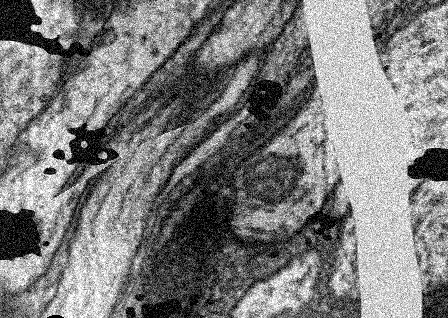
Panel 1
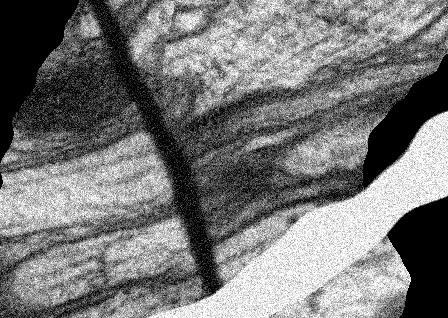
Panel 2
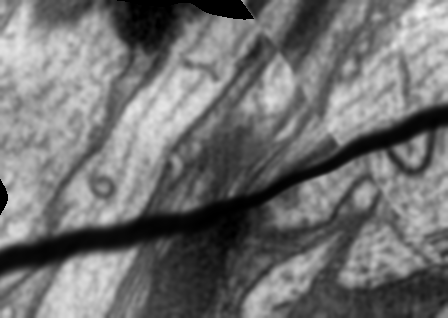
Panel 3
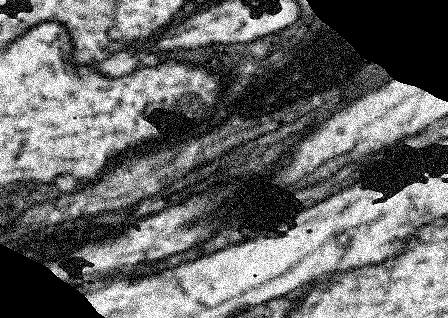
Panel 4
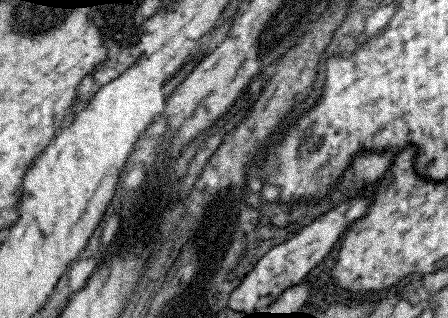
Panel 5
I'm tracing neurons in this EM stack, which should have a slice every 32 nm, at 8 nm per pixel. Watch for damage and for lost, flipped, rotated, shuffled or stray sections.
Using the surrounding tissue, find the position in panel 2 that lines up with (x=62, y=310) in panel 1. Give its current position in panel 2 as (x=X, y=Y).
(x=29, y=219)

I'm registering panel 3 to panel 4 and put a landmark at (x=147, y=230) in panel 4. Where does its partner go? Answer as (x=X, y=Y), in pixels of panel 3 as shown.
(x=276, y=111)

